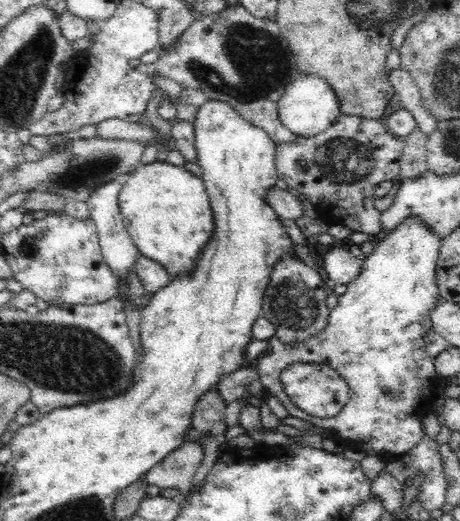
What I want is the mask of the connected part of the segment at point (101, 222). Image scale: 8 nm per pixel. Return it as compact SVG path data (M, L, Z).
M117 181L105 184L97 190L94 189L90 191L89 199L86 203L91 213L90 219L93 219L98 229L98 238L103 257L107 260L109 267L111 267L118 280L121 281L121 279L124 279L124 281L127 281L130 269L134 267L139 253L136 245L133 243L132 237L126 230L123 217L121 216L118 195L122 185L122 181Z

